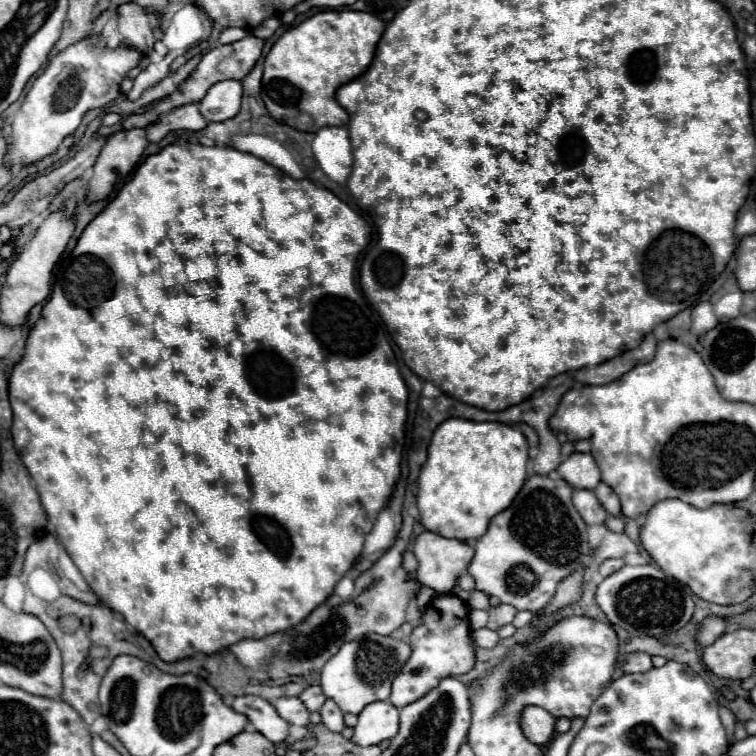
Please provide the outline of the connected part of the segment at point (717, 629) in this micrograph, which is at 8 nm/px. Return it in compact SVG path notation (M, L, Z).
M707 617L697 633L697 643L707 647L711 645L717 637L721 637L725 631L725 621L721 617Z

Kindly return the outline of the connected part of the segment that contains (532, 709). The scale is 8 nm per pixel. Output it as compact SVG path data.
M529 705L521 713L521 729L523 729L523 735L531 743L545 745L549 739L553 739L555 717L551 713L547 713L543 707Z

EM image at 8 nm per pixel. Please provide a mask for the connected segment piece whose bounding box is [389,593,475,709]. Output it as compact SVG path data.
M439 595L423 609L423 623L413 629L409 645L413 649L409 661L403 665L401 673L393 679L393 689L389 701L401 709L417 699L421 699L429 689L437 687L443 677L467 673L475 665L475 651L469 631L469 609L465 601L455 595Z

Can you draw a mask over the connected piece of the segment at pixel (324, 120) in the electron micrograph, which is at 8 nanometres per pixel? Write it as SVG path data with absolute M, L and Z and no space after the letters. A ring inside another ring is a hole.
M329 9L289 27L271 47L263 63L261 99L269 115L299 131L315 133L325 125L347 125L347 111L335 101L335 91L345 81L359 77L373 61L385 23L371 13Z

